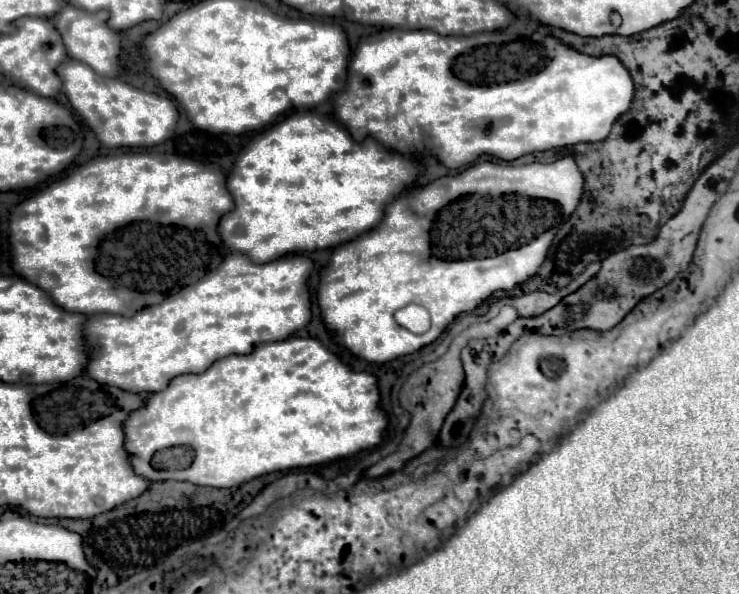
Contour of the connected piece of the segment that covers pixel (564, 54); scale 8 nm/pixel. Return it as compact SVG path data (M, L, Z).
M388 29L383 30L378 35L362 37L358 41L358 49L352 55L350 61L350 83L348 83L348 97L346 91L334 95L336 103L336 115L338 119L348 127L352 137L356 141L362 141L364 137L374 137L382 145L388 145L388 149L400 149L400 153L434 153L440 163L444 163L450 169L458 169L462 165L472 163L476 157L488 153L496 155L498 159L518 159L526 153L536 153L536 151L548 151L554 147L566 147L566 145L576 145L576 143L594 143L602 141L608 137L612 123L630 109L634 97L634 81L628 73L628 69L620 63L618 57L614 55L602 55L602 57L592 57L586 53L580 53L572 49L570 45L562 43L560 39L552 35L534 35L534 37L520 37L512 41L500 41L500 35L496 33L474 33L468 37L444 37L434 31L408 31L408 29Z

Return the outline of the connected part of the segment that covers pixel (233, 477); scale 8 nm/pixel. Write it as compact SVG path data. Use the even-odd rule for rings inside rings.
M290 337L284 341L274 343L256 343L252 353L248 355L230 355L214 365L210 365L202 375L180 375L168 389L160 393L152 393L148 399L148 405L144 409L138 409L136 413L130 413L128 421L124 423L126 433L126 449L130 453L130 465L138 475L144 475L150 481L190 481L194 485L208 485L208 487L236 487L240 483L246 483L254 477L296 469L296 467L314 467L314 465L326 465L338 459L346 459L356 455L358 451L373 449L380 445L382 435L388 427L388 419L384 411L380 409L380 391L378 391L378 379L376 375L368 371L354 371L350 365L346 365L336 353L332 353L328 347L324 347L314 337Z

